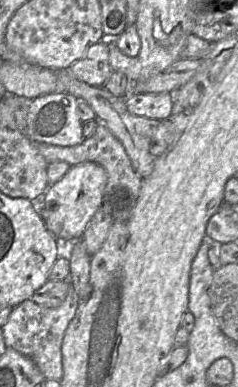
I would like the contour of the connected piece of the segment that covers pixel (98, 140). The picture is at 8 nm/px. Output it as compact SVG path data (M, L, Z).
M99 122L92 136L84 138L83 142L76 146L63 147L40 142L33 143L48 163L61 161L71 166L84 162L100 164L107 173L102 206L110 213L114 221L125 221L130 217L139 199L143 178L134 169L123 145L103 123Z

